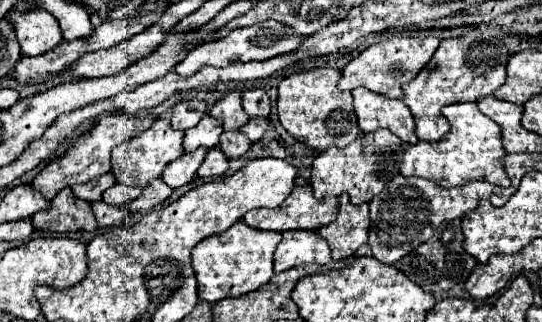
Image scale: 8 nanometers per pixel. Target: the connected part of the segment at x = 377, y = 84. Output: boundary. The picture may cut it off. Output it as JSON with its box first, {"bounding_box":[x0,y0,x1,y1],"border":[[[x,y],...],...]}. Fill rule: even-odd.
{"bounding_box":[339,37,439,99],"border":[[[389,37],[387,41],[379,41],[367,47],[359,57],[355,57],[343,67],[339,89],[351,91],[355,87],[365,87],[389,99],[401,99],[403,97],[401,85],[415,79],[415,75],[429,63],[437,47],[439,47],[437,37]]]}

